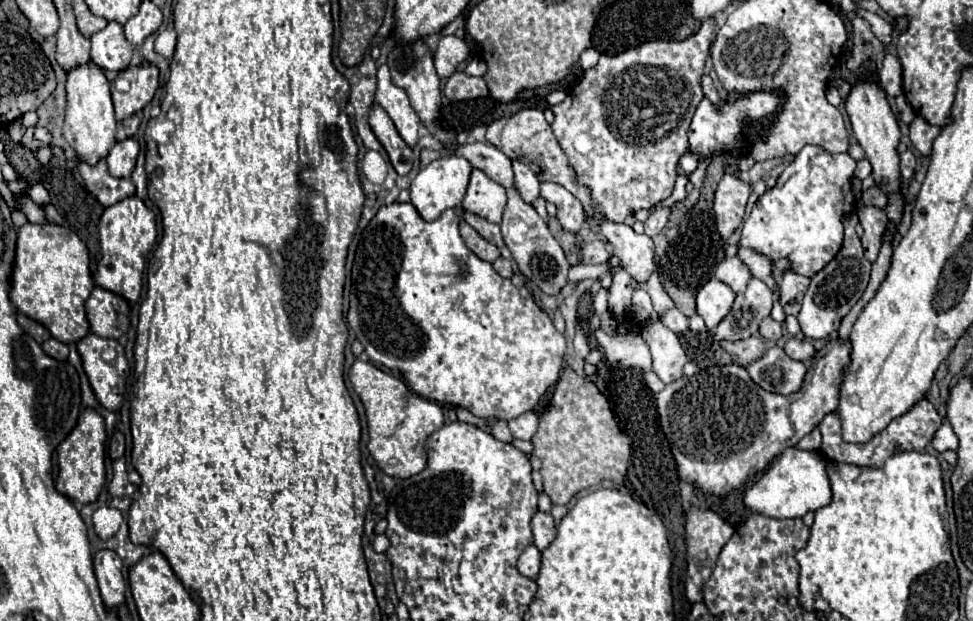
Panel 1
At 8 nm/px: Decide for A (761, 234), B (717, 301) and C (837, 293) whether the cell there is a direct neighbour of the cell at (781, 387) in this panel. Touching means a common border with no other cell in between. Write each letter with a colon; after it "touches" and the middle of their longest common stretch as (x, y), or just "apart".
A: apart
B: apart
C: apart

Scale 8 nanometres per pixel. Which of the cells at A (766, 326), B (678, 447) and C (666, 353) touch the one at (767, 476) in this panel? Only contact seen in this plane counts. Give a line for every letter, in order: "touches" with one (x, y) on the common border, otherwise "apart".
A: apart
B: touches (767, 466)
C: apart

